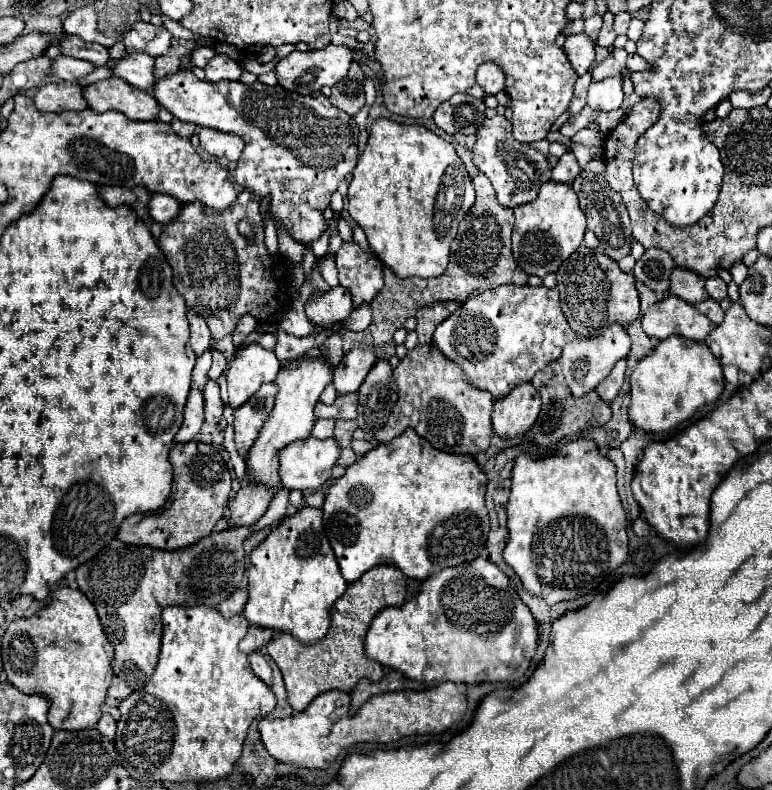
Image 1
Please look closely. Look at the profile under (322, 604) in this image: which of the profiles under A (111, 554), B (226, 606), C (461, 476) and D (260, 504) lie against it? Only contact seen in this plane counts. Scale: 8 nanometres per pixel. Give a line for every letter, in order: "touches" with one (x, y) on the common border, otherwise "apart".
A: touches (246, 566)
B: touches (246, 600)
C: touches (331, 547)
D: apart

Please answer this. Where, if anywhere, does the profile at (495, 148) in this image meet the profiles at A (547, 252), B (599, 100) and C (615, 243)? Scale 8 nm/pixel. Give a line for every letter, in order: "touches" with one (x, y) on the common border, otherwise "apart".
A: touches (535, 197)
B: apart
C: apart

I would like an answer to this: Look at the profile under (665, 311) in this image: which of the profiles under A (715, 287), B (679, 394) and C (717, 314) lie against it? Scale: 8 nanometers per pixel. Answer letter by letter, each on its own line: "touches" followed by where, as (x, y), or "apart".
A: apart
B: touches (684, 337)
C: touches (704, 315)

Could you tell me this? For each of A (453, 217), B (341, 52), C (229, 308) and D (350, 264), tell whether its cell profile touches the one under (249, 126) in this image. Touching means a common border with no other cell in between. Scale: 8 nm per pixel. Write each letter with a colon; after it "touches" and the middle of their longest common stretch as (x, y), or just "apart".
A: touches (355, 165)
B: touches (296, 92)
C: touches (251, 192)
D: apart

